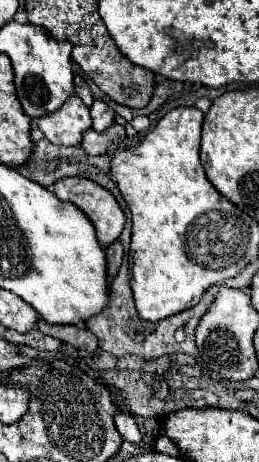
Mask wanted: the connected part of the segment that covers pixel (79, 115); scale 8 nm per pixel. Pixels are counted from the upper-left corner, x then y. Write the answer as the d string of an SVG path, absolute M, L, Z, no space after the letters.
M70 95L62 109L38 119L38 129L54 145L78 145L82 133L90 127L92 119L88 107L80 101L78 95Z

